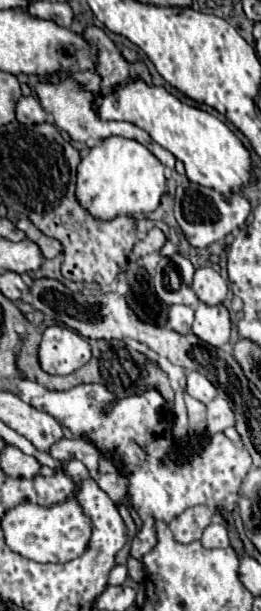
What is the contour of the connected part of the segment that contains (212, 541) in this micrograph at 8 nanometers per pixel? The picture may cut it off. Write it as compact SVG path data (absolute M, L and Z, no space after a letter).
M210 524L204 534L202 534L202 546L204 548L228 548L230 540L228 540L228 532L222 524Z

